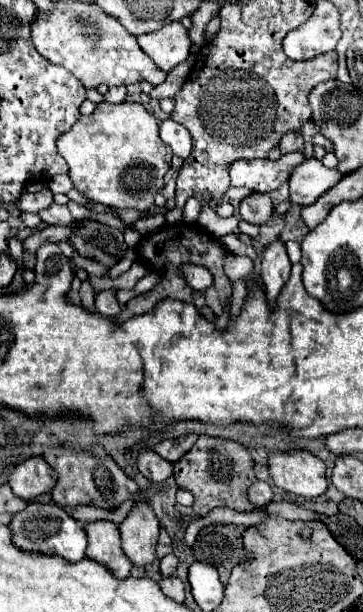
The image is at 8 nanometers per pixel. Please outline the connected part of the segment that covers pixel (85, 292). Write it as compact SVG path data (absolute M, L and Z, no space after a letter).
M82 282L82 288L80 288L80 304L88 308L88 312L96 312L96 306L94 306L94 292L90 288L88 282Z

